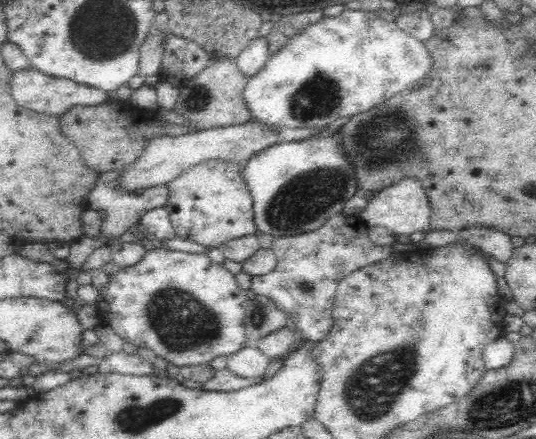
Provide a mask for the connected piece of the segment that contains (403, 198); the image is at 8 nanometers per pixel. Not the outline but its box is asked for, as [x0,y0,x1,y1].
[360,176,430,235]

